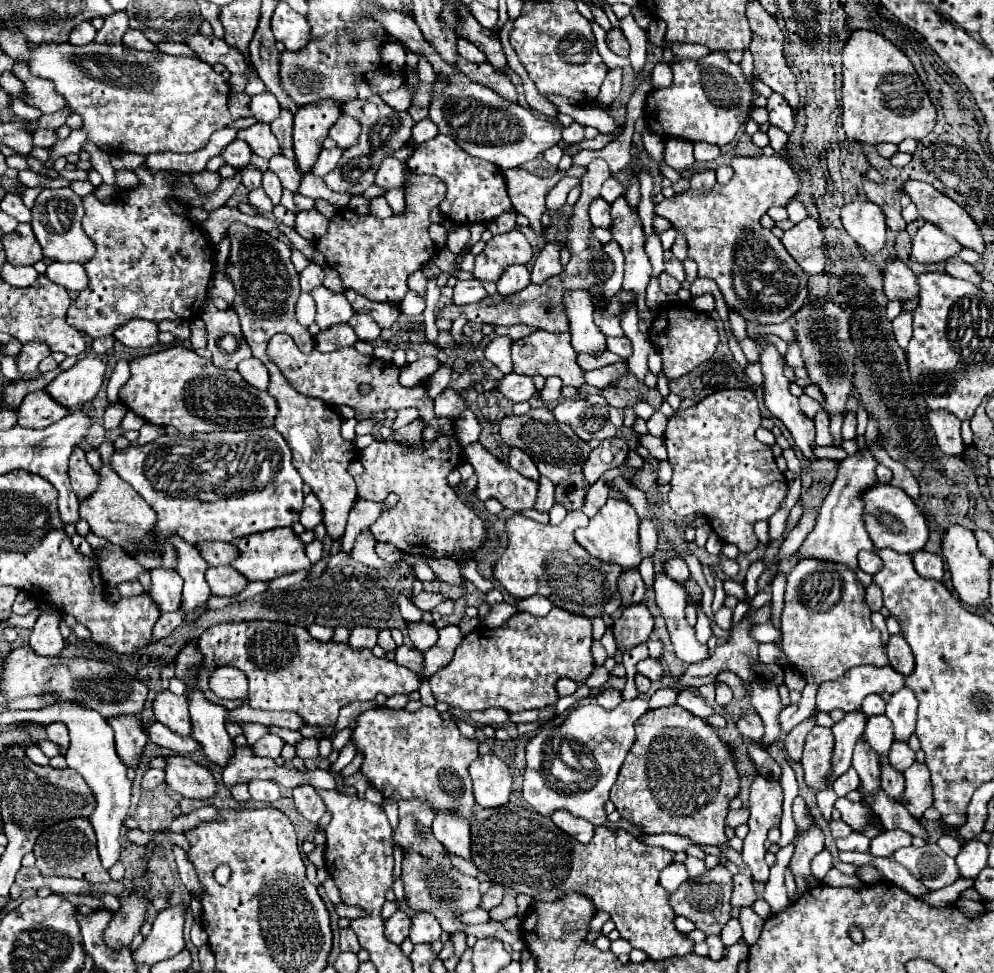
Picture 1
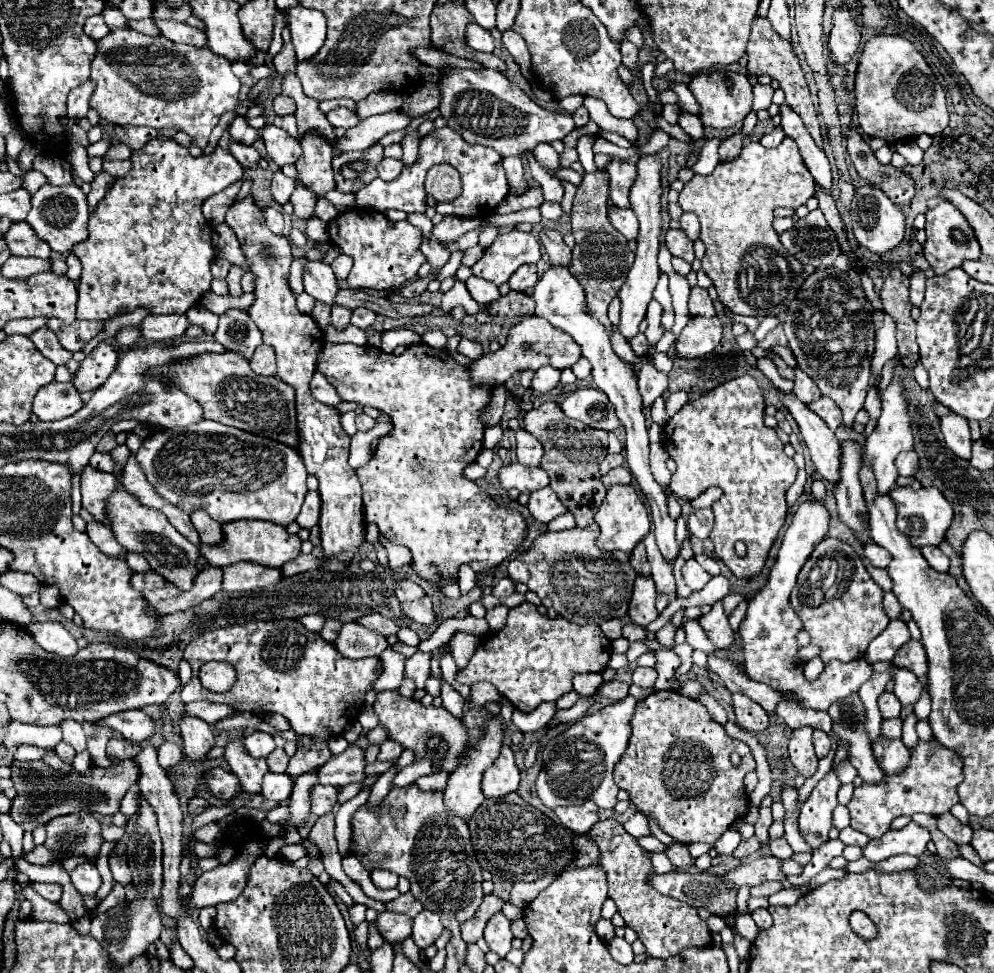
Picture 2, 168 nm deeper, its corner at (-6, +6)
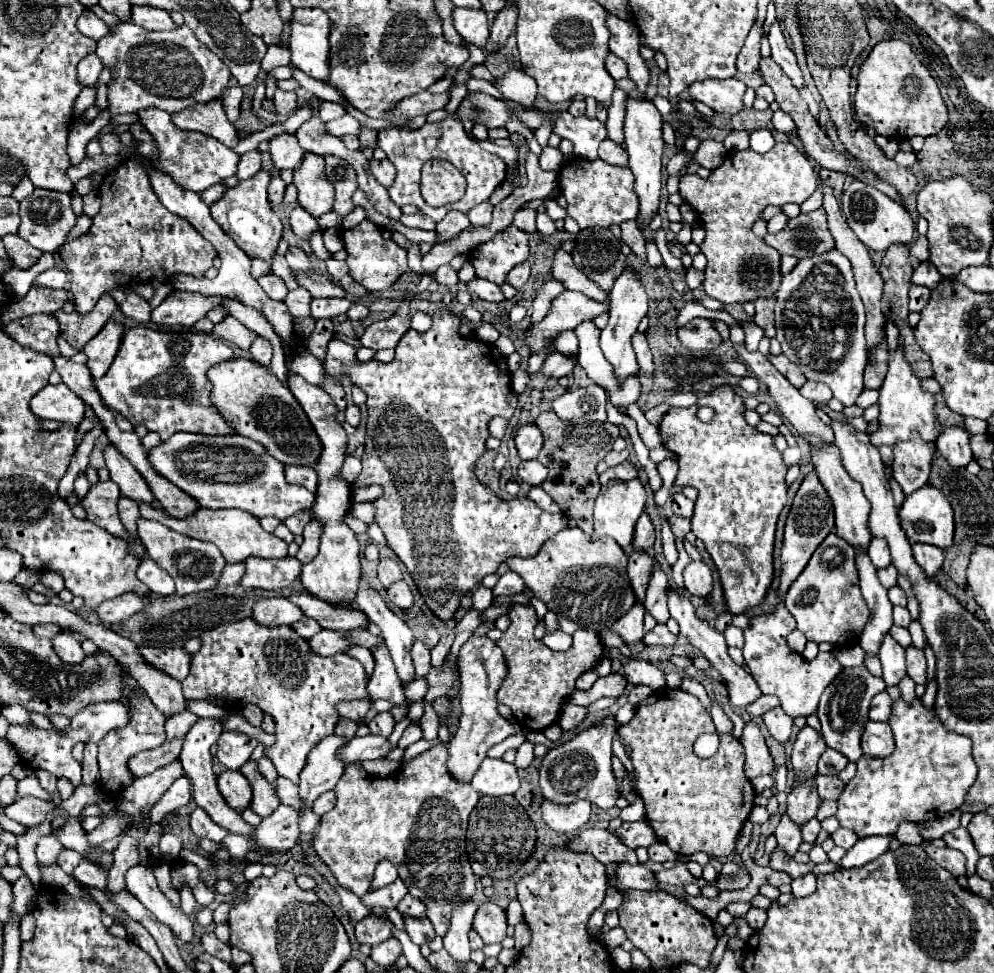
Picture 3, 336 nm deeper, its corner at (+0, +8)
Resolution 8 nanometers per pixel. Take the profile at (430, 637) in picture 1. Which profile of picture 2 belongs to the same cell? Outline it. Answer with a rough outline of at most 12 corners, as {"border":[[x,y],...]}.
{"border":[[428,596],[402,602],[404,614],[414,622],[432,624],[436,620]]}

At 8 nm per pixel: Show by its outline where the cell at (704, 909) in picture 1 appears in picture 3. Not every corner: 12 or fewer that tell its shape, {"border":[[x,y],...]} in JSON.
{"border":[[622,862],[616,878],[624,888],[656,890],[654,872],[642,864]]}

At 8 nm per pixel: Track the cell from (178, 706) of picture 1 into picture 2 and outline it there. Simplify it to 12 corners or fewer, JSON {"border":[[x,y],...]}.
{"border":[[184,716],[180,730],[190,762],[214,748],[214,732],[200,718]]}

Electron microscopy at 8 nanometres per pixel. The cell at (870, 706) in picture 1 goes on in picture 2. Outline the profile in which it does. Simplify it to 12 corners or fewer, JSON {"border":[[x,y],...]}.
{"border":[[892,692],[878,696],[884,720],[900,716],[898,698]]}

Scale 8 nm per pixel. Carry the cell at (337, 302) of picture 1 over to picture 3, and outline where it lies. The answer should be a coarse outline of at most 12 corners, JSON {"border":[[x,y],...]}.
{"border":[[300,248],[286,254],[288,266],[298,272],[312,272],[310,258]]}

